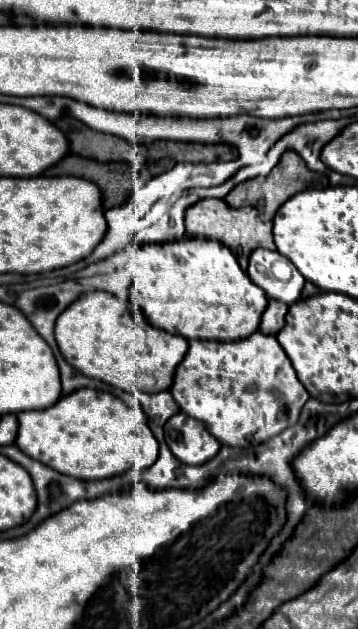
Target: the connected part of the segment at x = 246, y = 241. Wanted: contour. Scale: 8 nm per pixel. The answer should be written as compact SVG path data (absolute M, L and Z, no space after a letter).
M201 199L195 205L191 205L185 211L185 227L187 227L187 235L217 239L223 245L227 245L233 253L237 253L241 259L249 257L249 253L257 247L275 249L271 223L263 223L261 219L253 219L253 213L249 207L235 209L235 207L229 207L223 199Z

